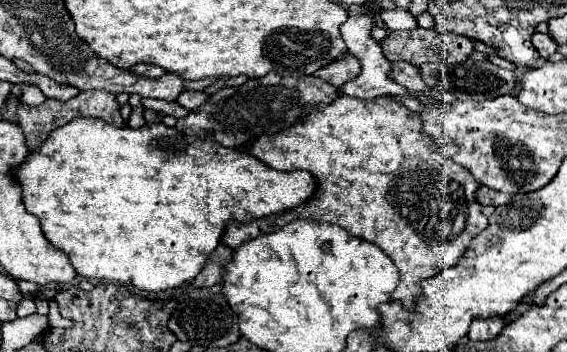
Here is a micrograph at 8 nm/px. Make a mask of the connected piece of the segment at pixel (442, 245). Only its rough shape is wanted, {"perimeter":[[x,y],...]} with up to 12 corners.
{"perimeter":[[339,94],[257,138],[275,170],[319,182],[237,250],[293,220],[337,224],[421,280],[489,220],[455,144],[393,96]]}

